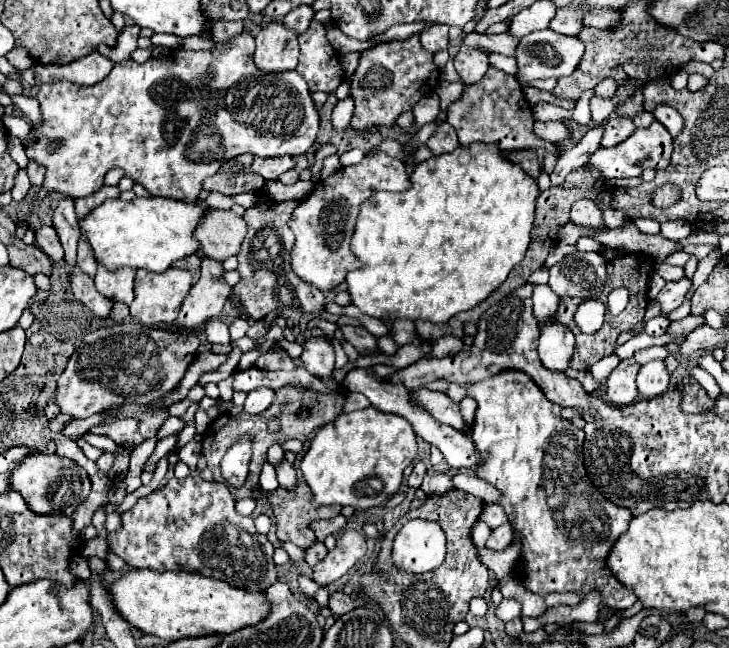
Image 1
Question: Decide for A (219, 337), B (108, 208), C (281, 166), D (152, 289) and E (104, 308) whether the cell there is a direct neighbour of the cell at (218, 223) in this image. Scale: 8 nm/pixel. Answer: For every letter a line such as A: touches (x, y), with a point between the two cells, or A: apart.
A: apart
B: touches (197, 227)
C: apart
D: apart
E: apart

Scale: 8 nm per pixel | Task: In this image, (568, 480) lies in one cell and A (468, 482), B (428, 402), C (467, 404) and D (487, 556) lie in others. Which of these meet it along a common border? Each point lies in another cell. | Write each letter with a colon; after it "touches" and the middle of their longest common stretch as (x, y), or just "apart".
A: touches (490, 484)
B: touches (449, 396)
C: touches (477, 406)
D: touches (518, 552)

